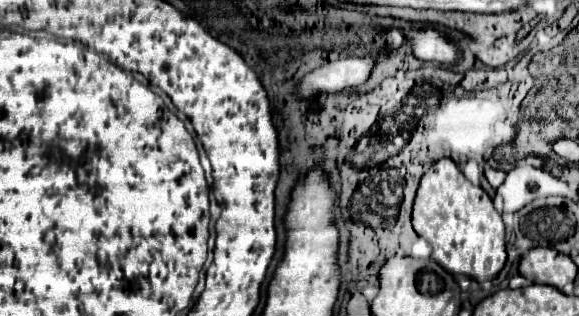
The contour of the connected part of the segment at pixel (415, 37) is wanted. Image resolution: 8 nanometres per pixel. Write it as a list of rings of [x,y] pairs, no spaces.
[[[429,26],[427,30],[409,32],[407,38],[409,38],[413,54],[421,60],[437,60],[445,64],[445,62],[455,62],[461,58],[461,52],[435,26]]]

